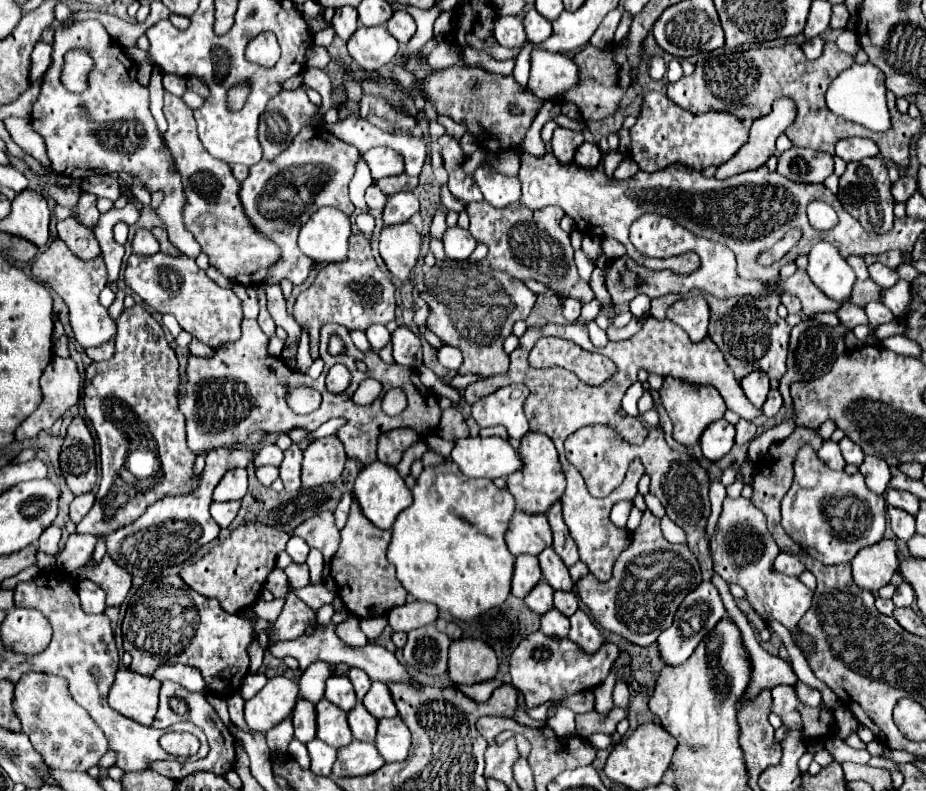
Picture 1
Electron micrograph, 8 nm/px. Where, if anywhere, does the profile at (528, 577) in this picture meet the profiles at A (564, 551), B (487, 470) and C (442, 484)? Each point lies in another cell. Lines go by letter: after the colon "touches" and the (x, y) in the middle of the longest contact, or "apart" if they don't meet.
A: apart
B: apart
C: touches (512, 575)

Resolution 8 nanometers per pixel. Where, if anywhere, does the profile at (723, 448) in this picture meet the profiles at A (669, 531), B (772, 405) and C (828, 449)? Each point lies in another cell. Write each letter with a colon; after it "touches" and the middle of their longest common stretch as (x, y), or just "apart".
A: apart
B: apart
C: apart

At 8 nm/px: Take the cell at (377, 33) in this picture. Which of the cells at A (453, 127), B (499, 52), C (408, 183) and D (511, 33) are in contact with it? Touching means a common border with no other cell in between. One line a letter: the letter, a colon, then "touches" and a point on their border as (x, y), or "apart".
A: apart
B: apart
C: apart
D: apart

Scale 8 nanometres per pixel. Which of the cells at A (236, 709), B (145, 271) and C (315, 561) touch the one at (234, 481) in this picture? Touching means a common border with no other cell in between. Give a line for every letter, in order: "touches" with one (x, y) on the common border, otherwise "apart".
A: apart
B: apart
C: apart

